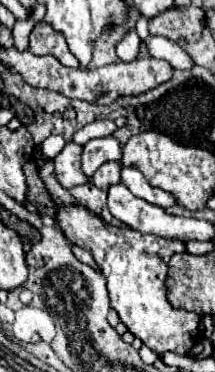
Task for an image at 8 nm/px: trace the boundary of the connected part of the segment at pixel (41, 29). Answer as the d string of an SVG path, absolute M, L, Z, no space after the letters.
M38 23L30 33L30 51L34 55L52 55L66 67L80 67L78 59L68 51L64 37L48 27L46 23Z

